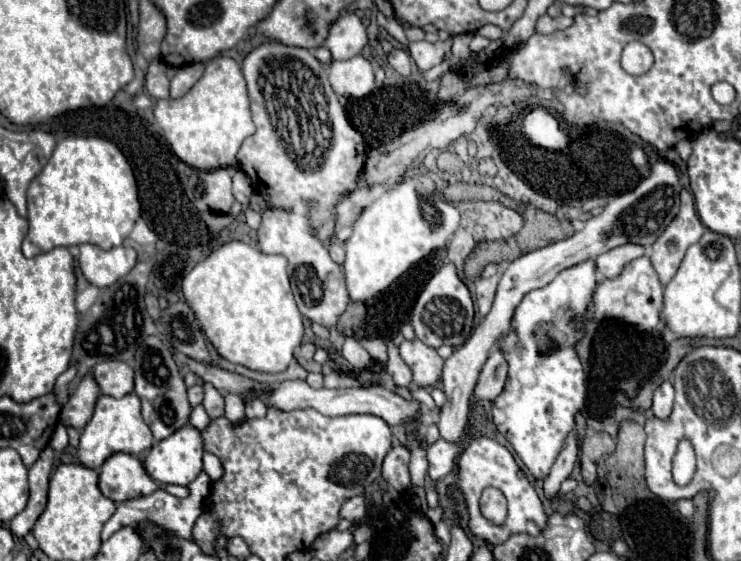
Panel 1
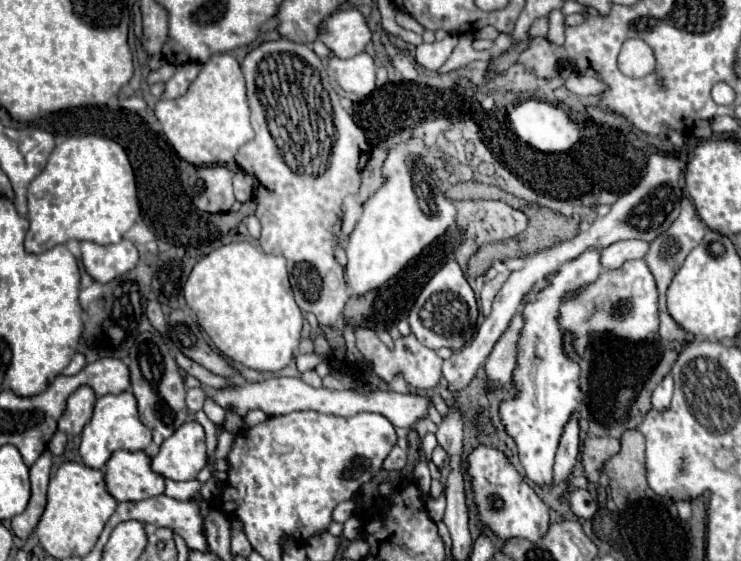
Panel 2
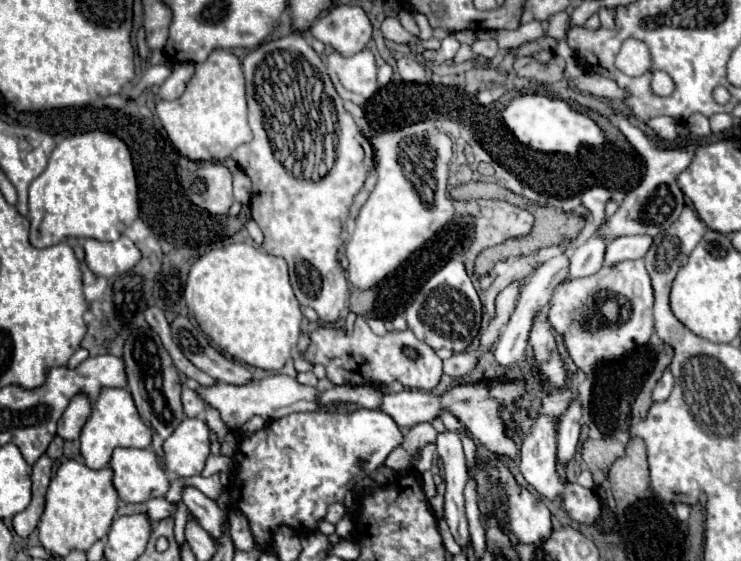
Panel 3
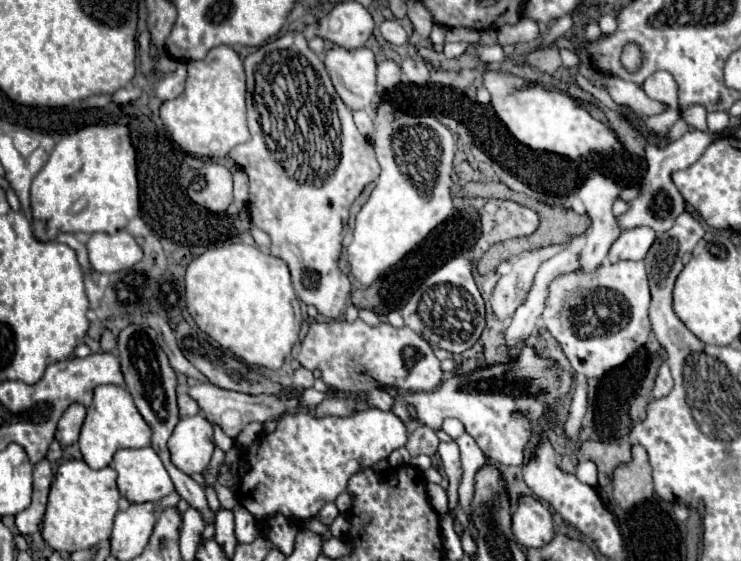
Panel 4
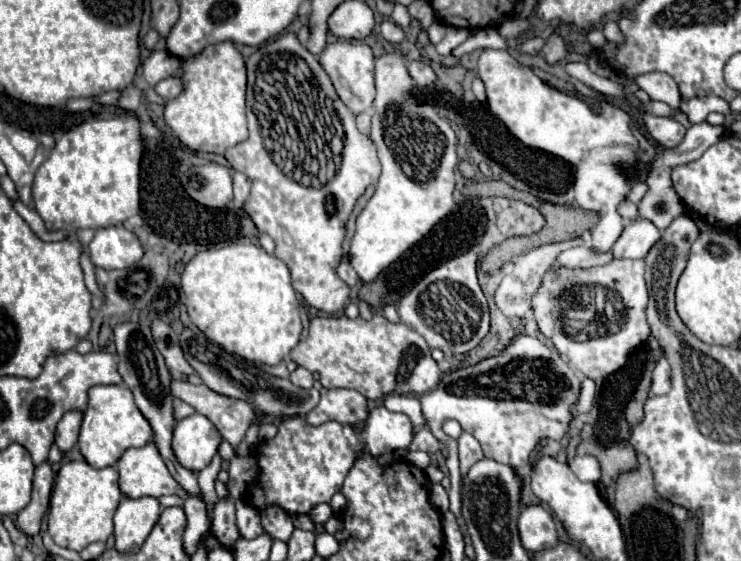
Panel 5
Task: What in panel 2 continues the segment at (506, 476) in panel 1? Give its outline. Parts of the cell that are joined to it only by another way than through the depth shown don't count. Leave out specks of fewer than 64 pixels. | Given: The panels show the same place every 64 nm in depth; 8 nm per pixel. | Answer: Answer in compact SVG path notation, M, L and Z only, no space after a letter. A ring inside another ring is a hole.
M478 444L468 454L468 474L472 480L472 492L474 492L474 504L478 510L480 524L494 534L498 540L508 538L526 538L526 540L538 540L548 530L550 518L548 518L548 506L538 498L538 494L524 482L524 478L518 474L514 464L506 458L506 454L498 448ZM488 496L498 496L504 500L504 510L490 510Z

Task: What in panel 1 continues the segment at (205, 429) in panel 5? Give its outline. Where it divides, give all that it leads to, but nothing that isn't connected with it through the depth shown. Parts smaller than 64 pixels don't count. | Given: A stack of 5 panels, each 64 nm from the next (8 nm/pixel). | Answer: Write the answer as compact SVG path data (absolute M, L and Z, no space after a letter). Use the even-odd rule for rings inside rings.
M186 424L184 428L176 430L172 436L156 442L144 456L144 468L148 476L158 484L180 484L188 486L200 472L202 472L202 454L204 454L204 442L200 436L200 430L192 424Z

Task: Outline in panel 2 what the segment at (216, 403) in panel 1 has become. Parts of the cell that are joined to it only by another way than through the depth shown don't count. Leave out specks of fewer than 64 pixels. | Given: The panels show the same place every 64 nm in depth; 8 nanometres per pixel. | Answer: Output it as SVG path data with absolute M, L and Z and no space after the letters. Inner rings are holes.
M212 396L206 398L206 402L204 402L204 412L206 412L206 416L208 416L214 424L222 424L222 422L224 422L224 408L218 406L218 404L212 400Z

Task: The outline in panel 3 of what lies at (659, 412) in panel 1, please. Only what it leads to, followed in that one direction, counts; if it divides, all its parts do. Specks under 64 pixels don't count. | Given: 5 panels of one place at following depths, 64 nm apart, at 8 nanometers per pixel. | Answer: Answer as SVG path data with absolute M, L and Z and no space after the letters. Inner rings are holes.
M668 370L668 372L664 372L664 376L660 378L660 384L656 384L656 388L654 388L654 392L652 392L652 400L654 400L654 402L664 402L664 400L668 400L668 396L670 396L670 392L672 392L672 386L674 386L674 376L672 376L672 372Z

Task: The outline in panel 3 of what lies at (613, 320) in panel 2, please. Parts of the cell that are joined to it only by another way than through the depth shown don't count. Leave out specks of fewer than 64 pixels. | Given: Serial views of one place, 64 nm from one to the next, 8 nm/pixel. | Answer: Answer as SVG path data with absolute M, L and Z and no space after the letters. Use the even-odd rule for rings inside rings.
M626 260L612 268L604 266L596 276L562 282L552 294L546 316L552 322L554 330L564 336L564 344L574 364L588 374L592 372L592 368L596 368L596 364L600 364L600 360L614 360L616 356L622 356L624 352L630 352L632 348L642 346L650 340L654 332L652 304L654 304L654 292L644 260ZM610 298L622 298L628 304L628 314L624 322L620 320L612 326L590 328L588 326L590 316L594 314L596 308L602 306L604 300Z

